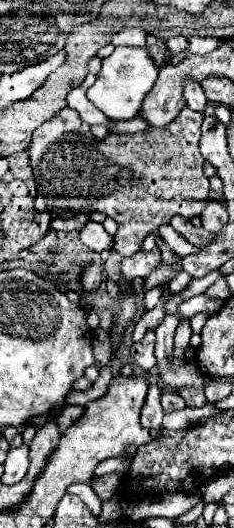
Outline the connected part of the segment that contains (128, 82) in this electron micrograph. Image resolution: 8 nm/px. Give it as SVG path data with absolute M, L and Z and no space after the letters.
M117 46L115 52L103 60L101 74L87 92L87 98L109 118L109 120L131 120L139 116L141 104L157 80L159 70L155 68L145 48Z

